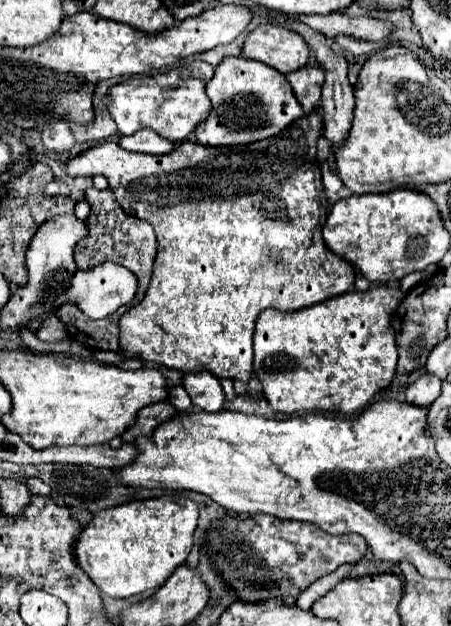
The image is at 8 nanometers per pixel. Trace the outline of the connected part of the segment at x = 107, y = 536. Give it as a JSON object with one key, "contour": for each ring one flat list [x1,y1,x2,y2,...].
{"contour":[[182,496,134,500,122,506,106,508,94,514,84,532,80,532,76,544,76,560,82,566,82,570,90,576,90,580,100,588,100,592,104,592,110,598,128,598,144,590,156,590,188,558,194,544,196,520,198,520,198,508,194,506,192,500]]}

